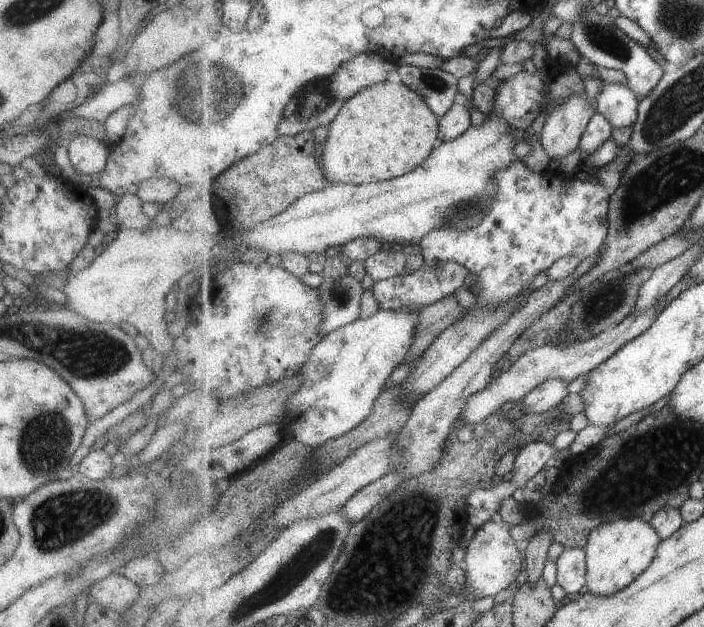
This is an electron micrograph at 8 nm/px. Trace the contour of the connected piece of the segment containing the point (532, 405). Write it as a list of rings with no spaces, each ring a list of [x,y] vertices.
[[[551,378],[541,386],[534,388],[521,399],[521,406],[525,410],[524,414],[542,414],[555,408],[557,404],[561,404],[569,394],[567,393],[568,384],[569,382],[563,382],[559,378]]]

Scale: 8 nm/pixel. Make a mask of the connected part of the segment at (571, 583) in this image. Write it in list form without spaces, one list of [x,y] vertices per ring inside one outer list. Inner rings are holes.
[[[565,548],[556,561],[557,582],[568,594],[578,597],[587,584],[587,554],[585,548]]]

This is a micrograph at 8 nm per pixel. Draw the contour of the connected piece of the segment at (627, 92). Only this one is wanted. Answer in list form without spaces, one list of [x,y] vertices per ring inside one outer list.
[[[603,83],[596,100],[598,112],[609,118],[612,126],[633,126],[638,121],[641,99],[629,85]]]

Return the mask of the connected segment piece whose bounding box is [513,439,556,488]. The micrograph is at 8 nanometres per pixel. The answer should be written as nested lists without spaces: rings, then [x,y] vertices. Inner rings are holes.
[[[546,440],[533,441],[519,449],[519,454],[514,462],[515,484],[523,488],[527,482],[543,473],[545,464],[556,456],[550,443]]]

